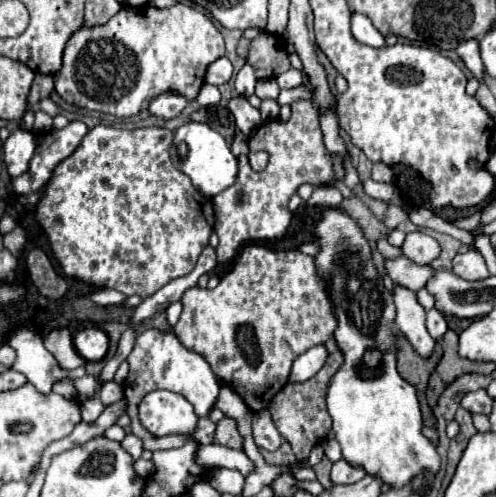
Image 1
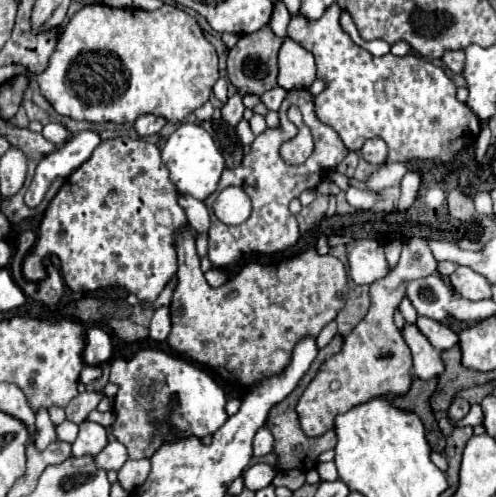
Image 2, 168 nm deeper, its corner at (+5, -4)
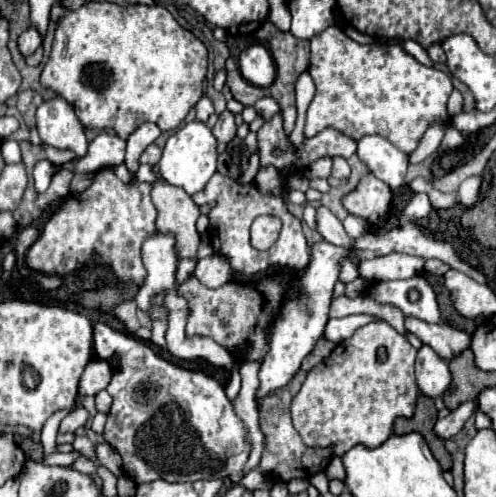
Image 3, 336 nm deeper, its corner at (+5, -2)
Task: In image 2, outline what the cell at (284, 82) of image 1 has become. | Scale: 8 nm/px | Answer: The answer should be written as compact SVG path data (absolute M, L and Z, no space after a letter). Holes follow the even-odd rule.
M276 87L276 89L270 89L270 91L266 91L262 97L260 97L260 101L266 105L266 109L270 109L270 111L278 111L278 107L280 107L280 103L284 101L284 97L286 97L286 89L282 89L282 87Z

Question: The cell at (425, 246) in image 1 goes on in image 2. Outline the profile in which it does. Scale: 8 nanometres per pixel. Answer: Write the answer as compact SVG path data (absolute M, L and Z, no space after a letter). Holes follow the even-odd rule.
M410 239L404 243L402 257L394 271L370 285L370 309L366 317L348 333L340 353L332 355L322 363L316 377L310 381L302 393L296 413L302 431L308 437L320 437L326 431L334 429L334 417L350 411L356 405L368 403L380 395L394 397L406 395L412 385L412 353L394 325L394 311L404 299L408 281L422 279L436 273L438 261L430 253L430 247L424 239ZM390 355L390 357L384 357Z

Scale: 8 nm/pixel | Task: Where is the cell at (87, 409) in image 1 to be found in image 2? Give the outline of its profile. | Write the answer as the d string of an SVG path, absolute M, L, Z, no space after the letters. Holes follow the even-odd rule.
M84 421L80 425L78 439L72 443L72 457L84 457L84 455L96 457L106 447L106 443L108 443L106 429L98 423Z

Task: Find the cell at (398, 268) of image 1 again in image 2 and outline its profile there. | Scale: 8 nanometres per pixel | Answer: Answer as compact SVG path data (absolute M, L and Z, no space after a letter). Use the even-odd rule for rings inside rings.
M354 239L346 245L350 277L356 285L370 285L388 275L384 249L374 239Z

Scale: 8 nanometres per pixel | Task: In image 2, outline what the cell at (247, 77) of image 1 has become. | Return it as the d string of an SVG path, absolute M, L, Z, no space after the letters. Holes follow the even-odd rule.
M236 93L234 97L230 97L224 107L222 107L222 119L230 125L230 127L236 127L242 119L242 113L244 113L244 105L242 105L242 95Z

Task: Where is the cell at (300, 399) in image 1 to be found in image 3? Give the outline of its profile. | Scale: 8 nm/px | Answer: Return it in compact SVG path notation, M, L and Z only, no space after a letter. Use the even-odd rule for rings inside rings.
M320 339L314 347L314 351L304 359L298 375L280 391L276 391L274 395L270 397L264 397L260 401L260 427L262 427L262 433L266 437L266 447L264 447L264 453L262 453L262 461L260 461L260 469L264 475L270 475L278 481L290 481L294 477L300 477L300 479L310 479L314 473L318 471L324 471L328 461L332 459L332 447L326 447L326 449L314 449L314 447L308 447L304 445L304 441L300 439L298 431L294 429L292 425L292 419L290 419L290 401L292 397L300 391L300 385L304 383L308 371L320 363L324 357L330 355L330 351L334 349L336 345L330 343L328 339Z

